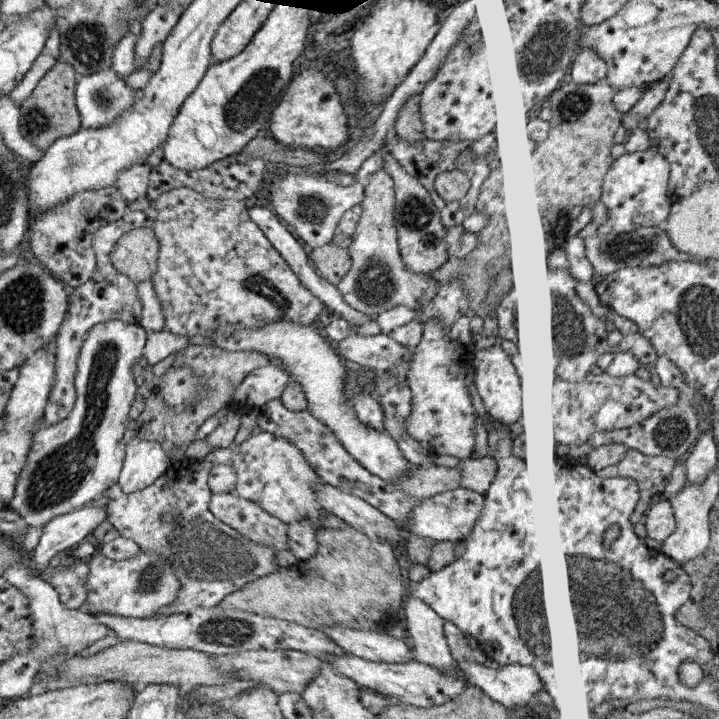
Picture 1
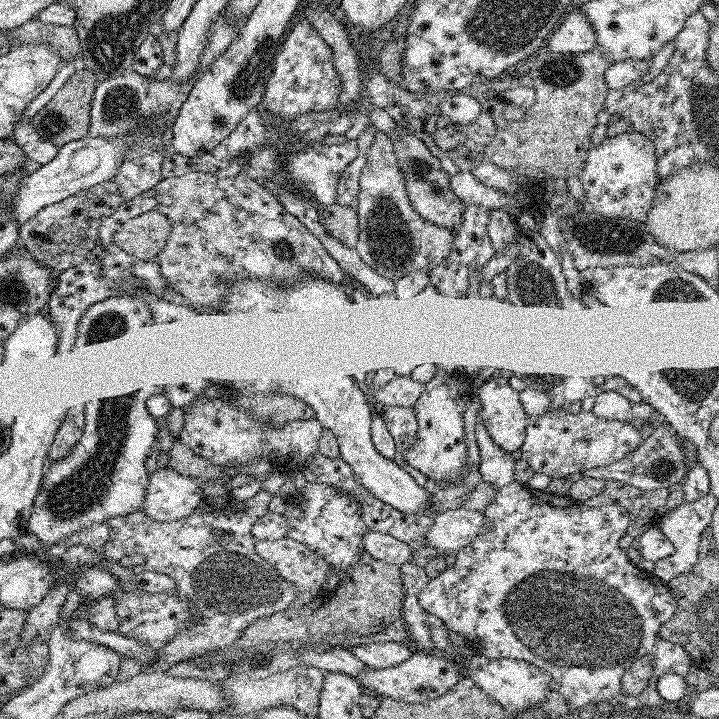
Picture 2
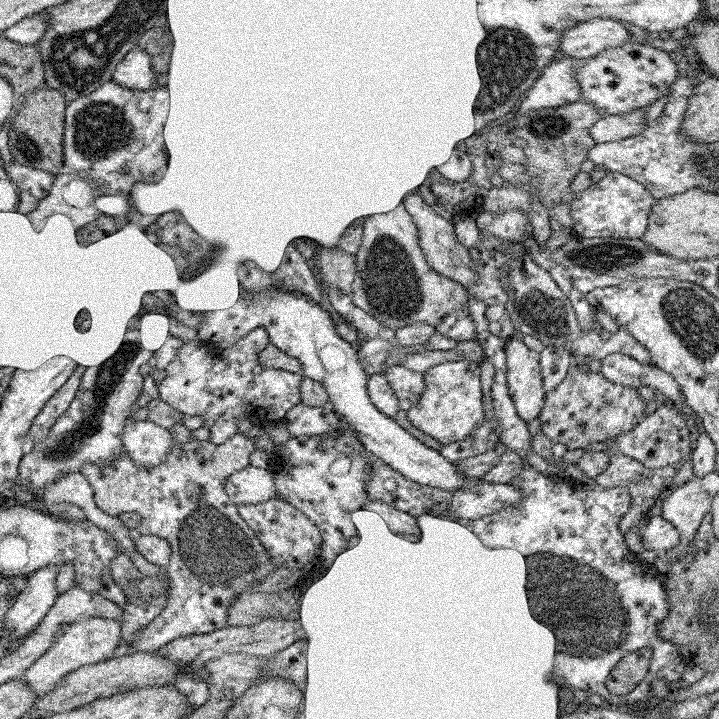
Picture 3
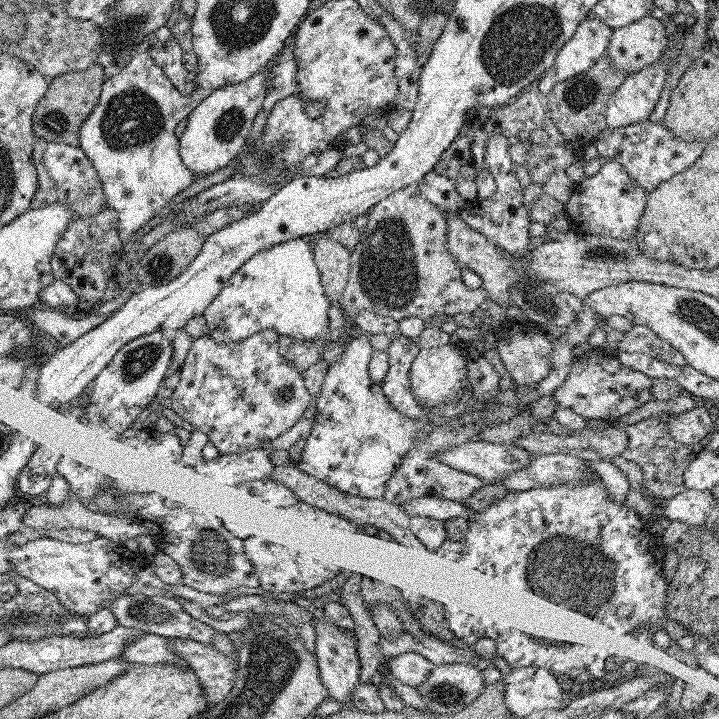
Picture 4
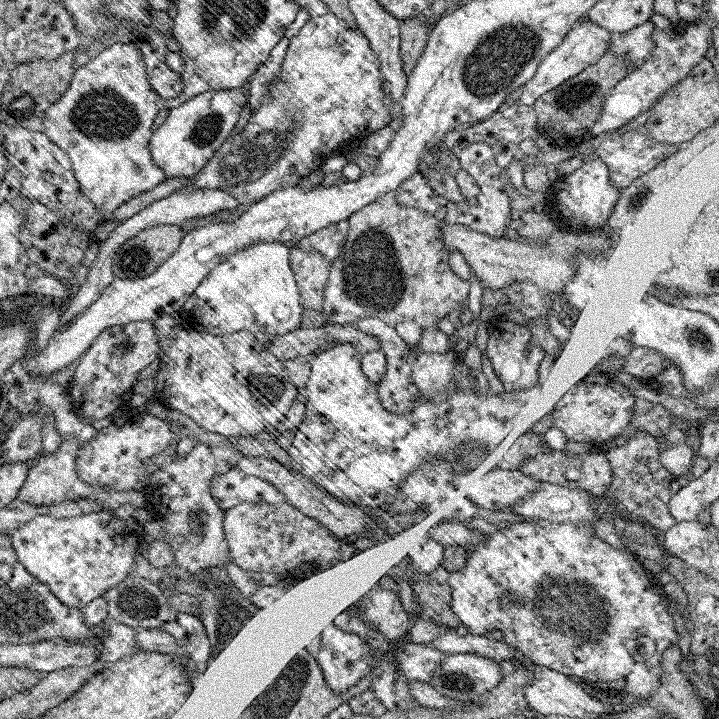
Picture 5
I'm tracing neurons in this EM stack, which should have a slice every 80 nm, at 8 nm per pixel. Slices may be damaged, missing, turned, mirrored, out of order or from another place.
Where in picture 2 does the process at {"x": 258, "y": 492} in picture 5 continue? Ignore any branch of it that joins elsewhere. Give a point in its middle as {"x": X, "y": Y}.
{"x": 274, "y": 527}

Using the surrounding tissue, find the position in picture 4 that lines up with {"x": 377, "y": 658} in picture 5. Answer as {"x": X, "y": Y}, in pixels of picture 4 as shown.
{"x": 375, "y": 660}

